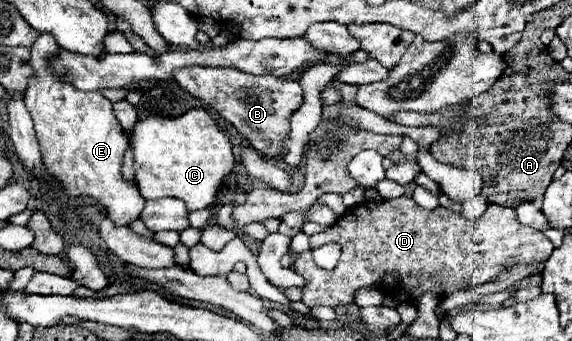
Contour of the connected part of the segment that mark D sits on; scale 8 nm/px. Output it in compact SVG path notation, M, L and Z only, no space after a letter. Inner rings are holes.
M402 195L398 199L382 199L382 201L364 201L356 207L350 207L334 225L326 227L322 233L314 233L310 237L310 249L322 247L326 243L340 243L342 255L338 265L332 271L320 269L310 251L304 251L294 267L296 273L306 279L304 285L304 305L316 307L316 305L346 305L354 301L354 295L358 289L366 287L378 287L384 295L396 295L404 303L416 303L416 299L424 293L432 293L436 299L446 299L456 291L468 291L474 289L474 285L488 283L494 277L500 277L510 267L534 267L548 259L554 245L536 229L526 227L518 221L516 209L506 205L490 205L482 217L476 221L466 219L462 213L450 211L446 207L436 207L432 211L422 209L412 197ZM392 275L396 277L396 285L388 287L384 283L384 277Z

